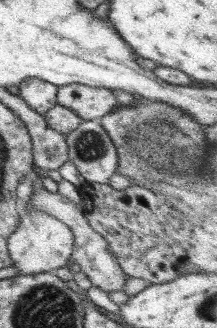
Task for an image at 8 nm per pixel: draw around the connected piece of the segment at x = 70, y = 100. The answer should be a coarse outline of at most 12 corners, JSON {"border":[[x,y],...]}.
{"border":[[60,87],[57,104],[97,121],[118,108],[112,90]]}

